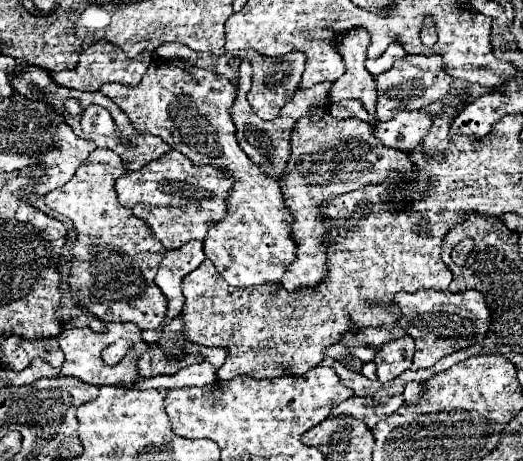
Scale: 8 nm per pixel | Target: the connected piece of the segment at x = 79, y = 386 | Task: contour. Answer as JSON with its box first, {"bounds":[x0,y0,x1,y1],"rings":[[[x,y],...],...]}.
{"bounds":[70,379,98,403],"rings":[[[78,379],[78,383],[70,383],[70,403],[86,403],[86,401],[92,401],[98,397],[98,387],[96,385],[88,385],[88,383],[82,383]]]}

